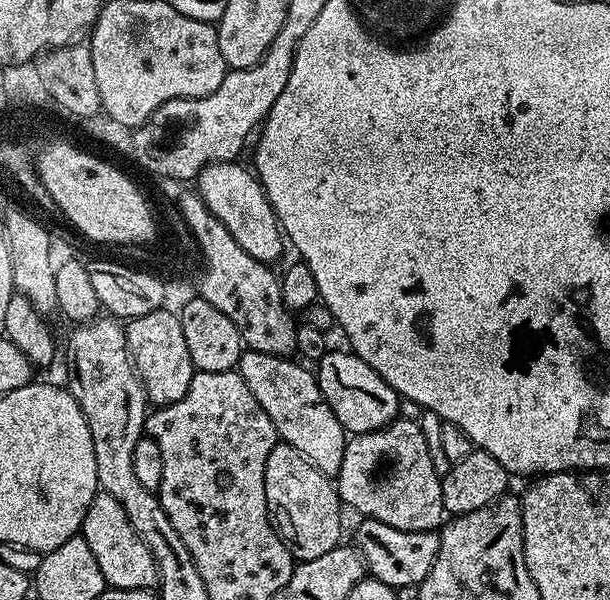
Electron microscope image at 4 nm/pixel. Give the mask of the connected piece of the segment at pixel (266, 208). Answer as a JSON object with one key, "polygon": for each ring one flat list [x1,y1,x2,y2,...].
{"polygon":[[222,160,201,169,197,177,198,184,197,194,205,206,209,206,211,213,225,224,225,230,237,238,237,246,261,263,274,265,274,260,283,252,283,244,285,248,285,237,275,217,275,207,263,193,254,171,250,167,242,168,235,160]]}

